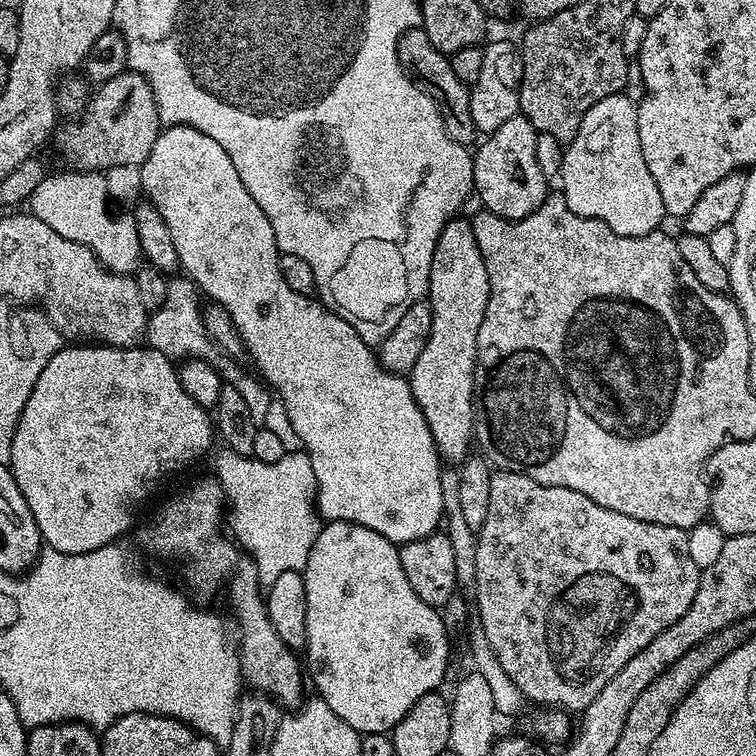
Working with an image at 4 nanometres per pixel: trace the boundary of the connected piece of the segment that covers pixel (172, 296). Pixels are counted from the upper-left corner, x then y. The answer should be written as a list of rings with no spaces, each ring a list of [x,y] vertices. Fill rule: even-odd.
[[[176,274],[168,281],[166,290],[166,302],[164,303],[164,355],[173,362],[186,360],[208,360],[218,370],[218,374],[224,379],[225,385],[244,386],[248,376],[236,365],[235,359],[221,354],[216,345],[206,334],[204,325],[204,313],[202,311],[202,296],[193,280]]]

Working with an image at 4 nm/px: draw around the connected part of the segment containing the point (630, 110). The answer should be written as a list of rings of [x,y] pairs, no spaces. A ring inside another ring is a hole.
[[[628,94],[602,98],[586,110],[578,134],[567,141],[558,183],[574,214],[606,222],[614,234],[645,236],[666,220],[662,194],[650,178],[646,158],[642,158],[642,142],[638,142],[638,104]]]

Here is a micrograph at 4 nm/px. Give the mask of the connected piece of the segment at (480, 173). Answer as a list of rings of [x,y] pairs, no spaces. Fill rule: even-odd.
[[[517,114],[498,126],[498,130],[487,133],[479,141],[480,149],[475,149],[472,157],[472,186],[475,195],[480,195],[480,200],[485,209],[493,212],[495,216],[501,216],[503,220],[521,220],[550,195],[549,177],[542,174],[538,166],[534,142],[536,141],[537,130],[524,117]]]

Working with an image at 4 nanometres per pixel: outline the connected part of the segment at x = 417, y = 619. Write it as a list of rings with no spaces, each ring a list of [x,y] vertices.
[[[329,520],[316,533],[316,541],[310,550],[310,558],[306,562],[303,573],[306,582],[306,672],[310,677],[310,684],[316,687],[315,695],[346,722],[356,732],[367,734],[369,732],[391,733],[402,718],[406,718],[410,706],[422,698],[422,694],[430,694],[437,691],[444,680],[444,671],[448,668],[448,628],[444,625],[441,613],[432,608],[410,587],[410,581],[406,579],[406,570],[402,570],[400,561],[400,549],[397,545],[390,543],[378,530],[370,530],[366,526],[358,526],[354,522],[342,522],[341,520]]]

